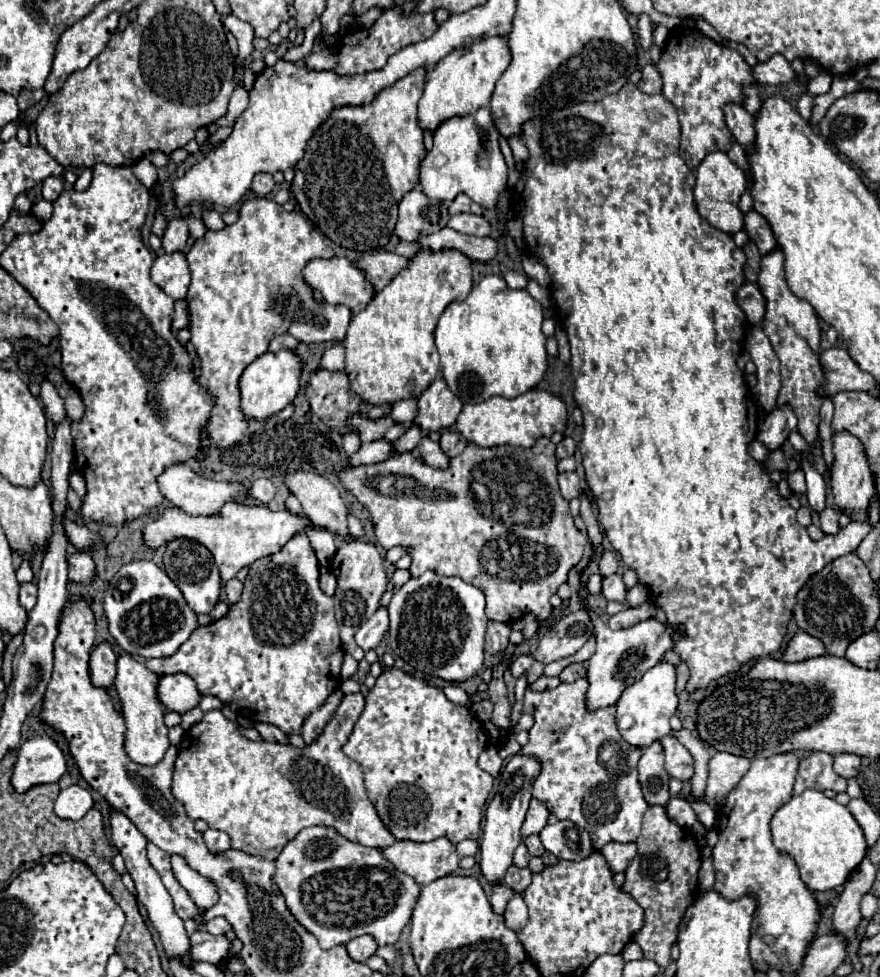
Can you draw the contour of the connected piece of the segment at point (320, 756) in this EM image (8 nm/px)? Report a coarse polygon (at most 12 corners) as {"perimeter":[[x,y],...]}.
{"perimeter":[[344,695],[302,749],[222,711],[186,731],[172,795],[232,849],[276,859],[304,827],[396,837],[342,753]]}

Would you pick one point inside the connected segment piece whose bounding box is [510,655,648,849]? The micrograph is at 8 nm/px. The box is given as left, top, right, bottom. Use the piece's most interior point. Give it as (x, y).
(589, 776)

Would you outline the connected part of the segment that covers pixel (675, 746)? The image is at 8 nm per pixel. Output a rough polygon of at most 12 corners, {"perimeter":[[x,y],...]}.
{"perimeter":[[674,737],[660,739],[670,777],[688,781],[694,773],[688,749]]}

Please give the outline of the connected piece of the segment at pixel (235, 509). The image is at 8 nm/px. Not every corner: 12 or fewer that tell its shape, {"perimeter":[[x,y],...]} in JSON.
{"perimeter":[[266,505],[216,515],[168,507],[144,525],[152,551],[174,539],[204,545],[230,581],[314,525]]}

